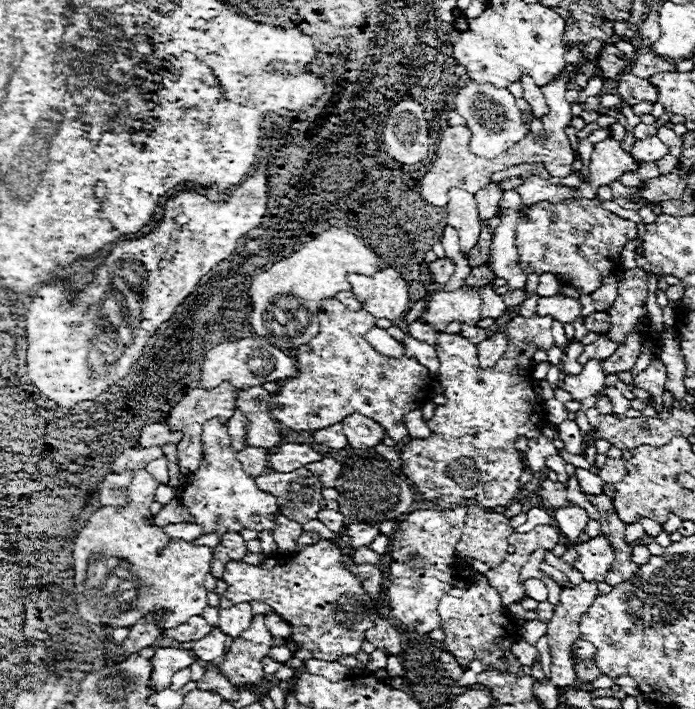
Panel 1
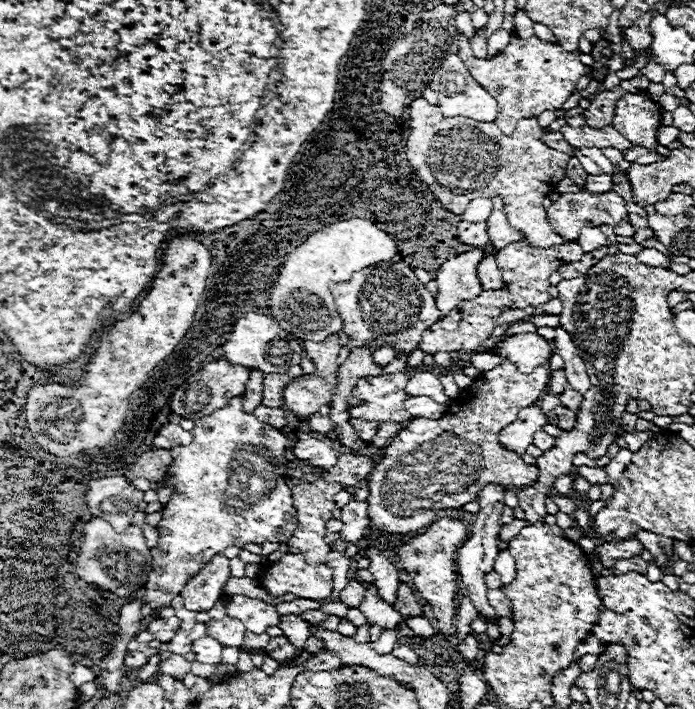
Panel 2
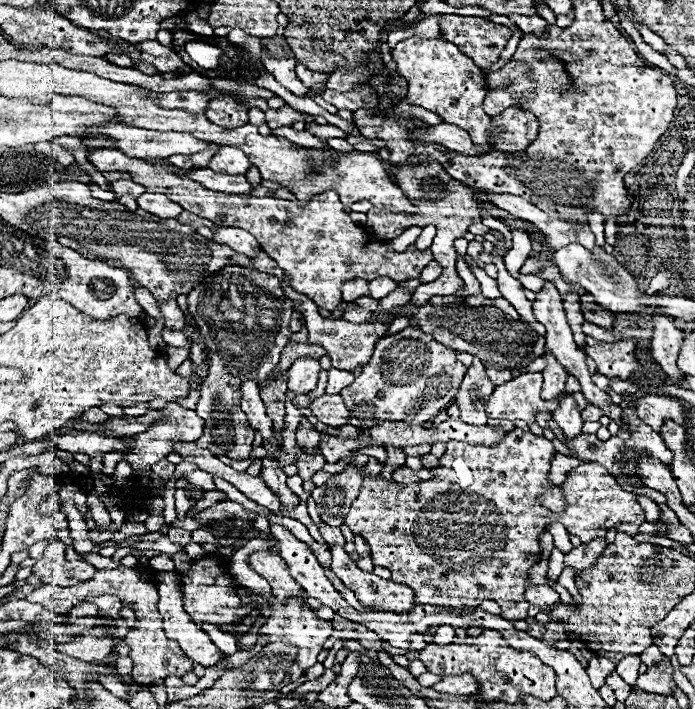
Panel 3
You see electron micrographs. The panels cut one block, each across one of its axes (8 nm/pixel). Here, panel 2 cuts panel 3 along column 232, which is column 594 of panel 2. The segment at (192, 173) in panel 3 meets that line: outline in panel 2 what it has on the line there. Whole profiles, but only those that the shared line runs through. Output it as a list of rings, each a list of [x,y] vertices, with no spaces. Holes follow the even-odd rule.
[[[610,174],[588,176],[588,178],[586,178],[584,190],[586,190],[586,192],[592,192],[592,194],[604,194],[604,192],[610,192],[610,190],[612,190],[612,176],[610,176]]]

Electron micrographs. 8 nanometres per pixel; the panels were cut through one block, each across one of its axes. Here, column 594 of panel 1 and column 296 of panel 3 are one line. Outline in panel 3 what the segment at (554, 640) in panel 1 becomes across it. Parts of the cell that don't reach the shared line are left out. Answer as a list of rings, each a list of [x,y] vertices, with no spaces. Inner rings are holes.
[[[258,550],[250,554],[248,558],[250,568],[266,578],[272,586],[272,594],[280,598],[280,602],[286,602],[288,598],[302,600],[302,588],[296,584],[296,580],[290,576],[286,562],[272,550]]]

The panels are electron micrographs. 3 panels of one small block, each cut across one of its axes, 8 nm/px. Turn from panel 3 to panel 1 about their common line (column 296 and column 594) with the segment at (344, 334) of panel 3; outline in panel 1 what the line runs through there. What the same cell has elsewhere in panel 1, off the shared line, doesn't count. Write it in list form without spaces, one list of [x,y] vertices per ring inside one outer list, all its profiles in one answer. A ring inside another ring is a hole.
[[[610,274],[598,292],[592,292],[590,294],[592,300],[594,300],[594,306],[596,306],[596,312],[606,312],[610,308],[610,304],[614,302],[614,298],[618,296],[616,292],[616,274]]]

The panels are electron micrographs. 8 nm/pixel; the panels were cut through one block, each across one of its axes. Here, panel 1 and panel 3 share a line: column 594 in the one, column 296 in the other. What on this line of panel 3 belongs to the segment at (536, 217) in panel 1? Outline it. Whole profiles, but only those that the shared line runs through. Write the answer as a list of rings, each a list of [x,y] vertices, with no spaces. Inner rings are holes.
[[[114,148],[90,150],[88,162],[92,162],[100,172],[130,172],[132,182],[142,184],[148,192],[166,194],[184,210],[212,220],[218,226],[236,226],[248,230],[258,240],[260,250],[274,258],[282,270],[286,270],[292,288],[314,300],[318,308],[330,312],[334,312],[342,302],[340,286],[346,280],[362,278],[370,282],[378,276],[388,276],[394,282],[406,282],[420,278],[420,272],[426,268],[426,264],[434,260],[430,250],[420,252],[412,244],[406,252],[400,254],[392,250],[390,242],[366,234],[350,220],[350,214],[344,212],[344,204],[338,200],[334,190],[315,195],[308,208],[300,208],[296,200],[214,192],[204,188],[200,182],[178,174],[178,168],[166,160],[150,164],[146,160],[126,156]]]

